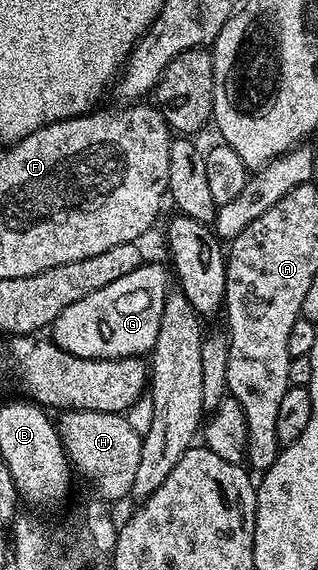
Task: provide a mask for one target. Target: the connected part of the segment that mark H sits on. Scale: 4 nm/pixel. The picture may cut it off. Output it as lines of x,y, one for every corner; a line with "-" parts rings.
64,410
58,416
58,431
64,444
64,453
77,473
80,472
92,483
92,488
101,496
99,499
120,500
131,497
138,461
142,458
142,438
134,426
130,426
127,415
118,412
73,412

